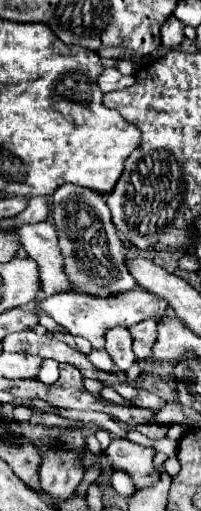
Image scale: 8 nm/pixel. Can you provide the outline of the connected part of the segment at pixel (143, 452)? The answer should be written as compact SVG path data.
M116 438L106 448L106 458L112 468L128 472L128 476L132 478L138 490L146 486L154 486L160 480L160 474L152 464L154 458L152 448L138 446L124 438Z

